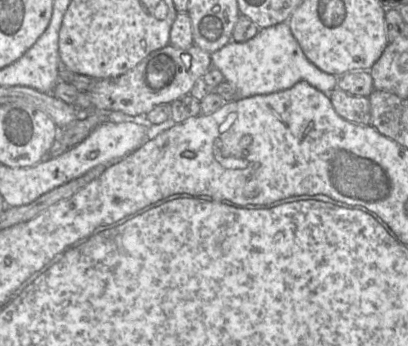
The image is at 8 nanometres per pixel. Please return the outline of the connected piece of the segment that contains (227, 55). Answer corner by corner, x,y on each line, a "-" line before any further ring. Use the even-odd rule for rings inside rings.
288,22
262,28
245,42
231,40
211,53
211,61
212,66
221,71
225,81
235,88
237,99
283,91
299,81
306,81
325,94
330,94
338,85
337,76
323,72
309,61
292,34

